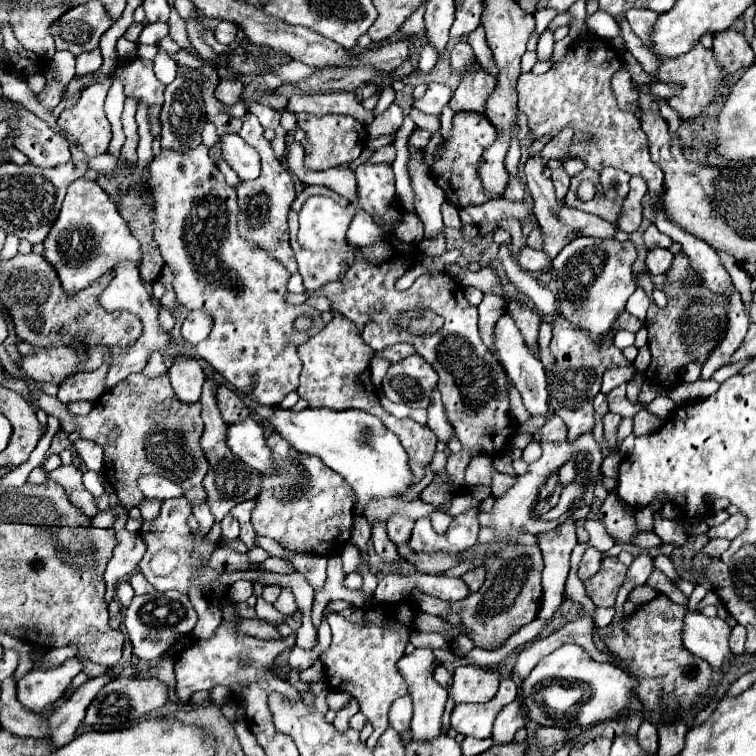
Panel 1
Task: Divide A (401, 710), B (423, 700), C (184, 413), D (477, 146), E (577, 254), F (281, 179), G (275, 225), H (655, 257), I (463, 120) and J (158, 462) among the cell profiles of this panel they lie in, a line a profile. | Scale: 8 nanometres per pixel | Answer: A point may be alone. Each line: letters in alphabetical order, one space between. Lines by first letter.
A
B
C J
D I
E
F G
H

